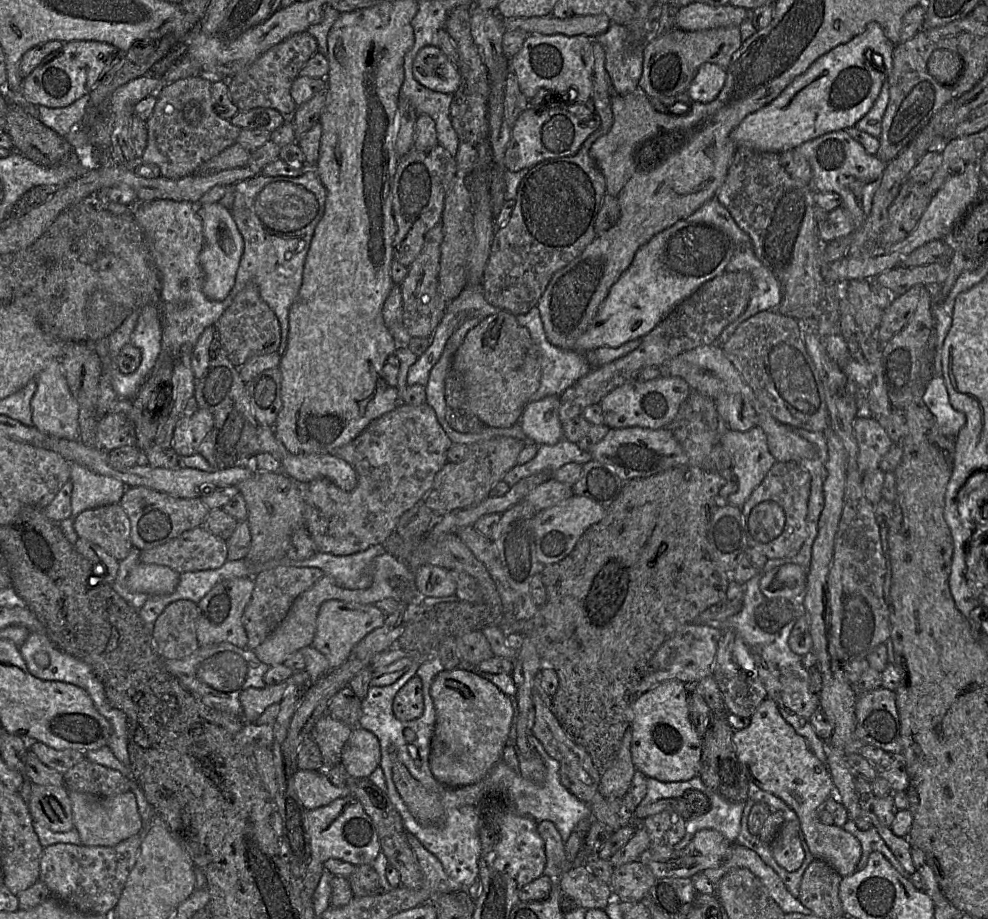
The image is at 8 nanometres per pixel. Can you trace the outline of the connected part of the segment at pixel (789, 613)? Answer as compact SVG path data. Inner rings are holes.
M766 598L756 607L754 615L762 630L767 633L776 633L795 616L795 607L786 599Z

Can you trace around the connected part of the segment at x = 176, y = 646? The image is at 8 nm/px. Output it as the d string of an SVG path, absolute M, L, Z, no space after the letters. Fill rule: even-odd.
M177 600L165 607L157 617L153 643L164 660L180 660L190 656L199 647L196 635L199 610L191 600Z

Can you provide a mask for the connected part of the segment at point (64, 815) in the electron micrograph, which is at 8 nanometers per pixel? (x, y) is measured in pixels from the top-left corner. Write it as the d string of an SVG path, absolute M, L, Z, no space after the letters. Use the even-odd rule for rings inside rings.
M32 784L27 805L33 820L54 832L67 832L74 828L71 801L64 785Z

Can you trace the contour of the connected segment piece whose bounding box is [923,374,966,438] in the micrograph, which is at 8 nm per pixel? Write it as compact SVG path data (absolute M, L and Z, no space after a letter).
M934 374L927 383L923 401L934 416L940 431L947 437L956 438L966 423L966 417L951 405L942 375Z

